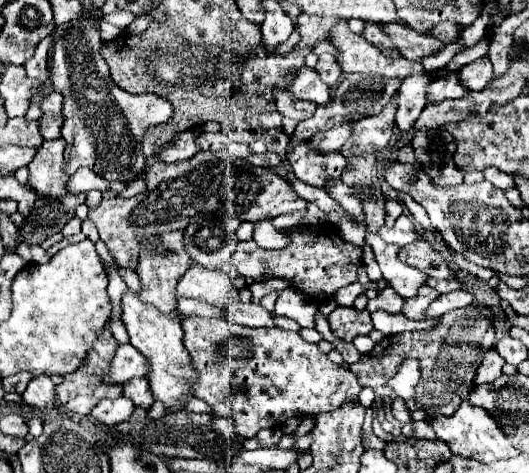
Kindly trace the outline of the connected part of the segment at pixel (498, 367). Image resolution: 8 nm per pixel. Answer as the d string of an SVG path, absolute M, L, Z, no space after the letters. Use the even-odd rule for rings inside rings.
M490 349L484 355L484 361L480 363L480 367L476 369L476 377L474 377L474 385L482 385L488 381L494 381L502 375L502 367L504 367L504 359L498 355L496 349Z

